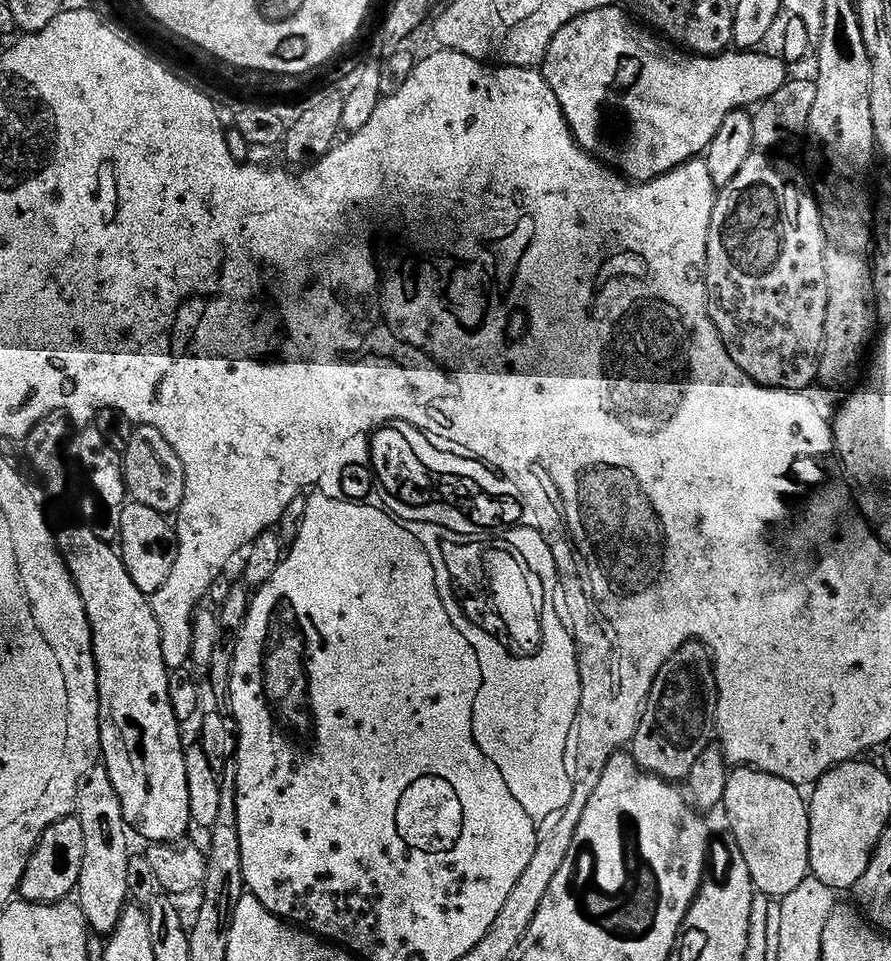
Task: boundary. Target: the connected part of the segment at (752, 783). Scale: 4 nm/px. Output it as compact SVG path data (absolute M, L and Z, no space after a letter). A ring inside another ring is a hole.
M740 766L729 773L721 802L722 810L726 812L726 822L738 846L737 853L748 864L756 890L761 895L776 900L794 892L810 874L808 809L807 801L805 797L802 798L800 792L801 789L797 785L786 779Z

